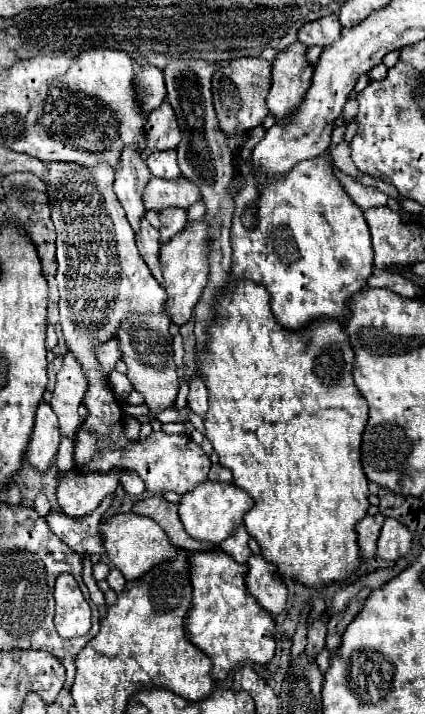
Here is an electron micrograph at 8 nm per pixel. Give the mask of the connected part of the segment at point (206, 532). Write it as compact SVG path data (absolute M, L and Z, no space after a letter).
M205 480L195 490L183 494L179 502L179 516L191 538L207 542L211 546L219 546L223 540L231 536L231 530L235 530L235 526L243 524L243 514L251 510L251 506L253 506L251 496L241 488L237 488L235 484Z

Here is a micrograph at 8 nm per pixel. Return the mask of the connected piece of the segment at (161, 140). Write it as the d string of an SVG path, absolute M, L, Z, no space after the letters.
M163 100L159 108L155 108L147 116L147 150L171 150L179 144L179 126L171 104Z

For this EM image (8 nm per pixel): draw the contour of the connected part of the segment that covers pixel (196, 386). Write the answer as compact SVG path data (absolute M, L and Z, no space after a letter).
M195 378L191 382L187 404L189 404L189 408L193 412L197 412L199 416L205 416L205 412L207 412L207 388L205 388L205 384L203 384L201 378Z

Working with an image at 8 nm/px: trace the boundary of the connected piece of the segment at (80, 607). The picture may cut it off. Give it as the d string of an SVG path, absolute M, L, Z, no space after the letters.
M61 574L55 582L55 620L61 636L83 636L91 628L91 610L85 602L77 580Z

